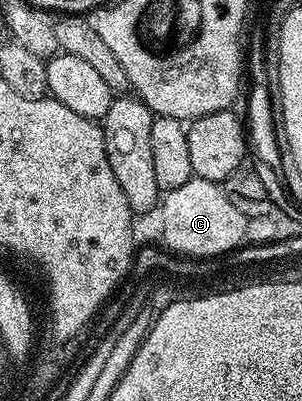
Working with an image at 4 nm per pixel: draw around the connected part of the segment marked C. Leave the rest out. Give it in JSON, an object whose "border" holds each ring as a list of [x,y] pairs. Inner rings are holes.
{"border":[[[193,176],[181,184],[181,188],[173,188],[162,195],[158,214],[163,221],[162,245],[173,255],[196,260],[216,259],[243,246],[247,217],[232,203],[220,183]]]}

